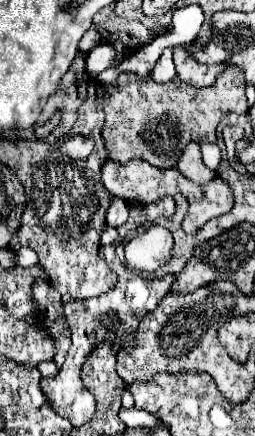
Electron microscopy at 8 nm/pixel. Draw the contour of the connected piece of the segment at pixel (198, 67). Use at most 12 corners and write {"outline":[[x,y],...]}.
{"outline":[[174,47],[176,75],[194,87],[210,87],[222,67],[202,65]]}

